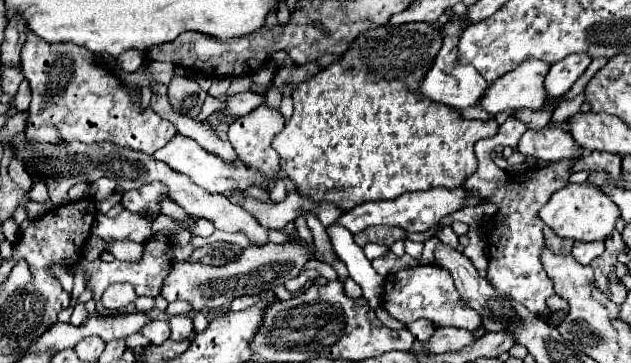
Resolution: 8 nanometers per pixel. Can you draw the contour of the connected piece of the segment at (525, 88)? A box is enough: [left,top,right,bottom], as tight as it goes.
[480,59,550,115]

